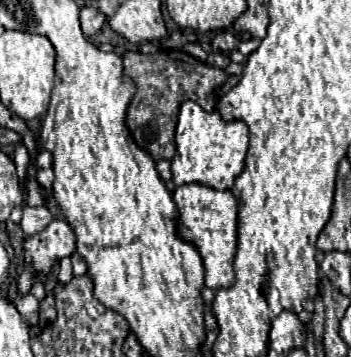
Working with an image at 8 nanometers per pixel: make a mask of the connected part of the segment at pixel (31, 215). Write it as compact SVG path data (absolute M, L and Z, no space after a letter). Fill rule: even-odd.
M23 205L23 217L21 217L21 229L25 235L35 235L39 231L43 231L49 221L51 221L51 213L47 207L29 207L29 205Z

